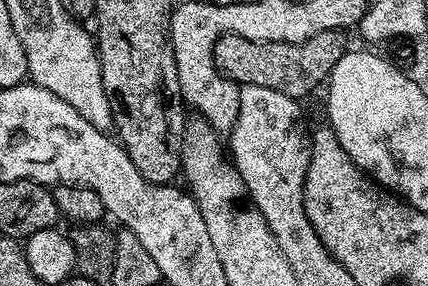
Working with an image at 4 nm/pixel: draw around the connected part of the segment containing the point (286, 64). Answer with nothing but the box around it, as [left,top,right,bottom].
[214,31,347,101]

